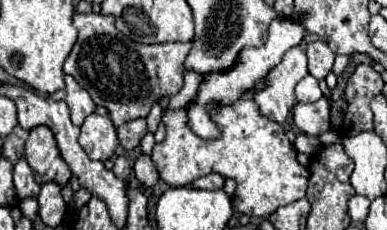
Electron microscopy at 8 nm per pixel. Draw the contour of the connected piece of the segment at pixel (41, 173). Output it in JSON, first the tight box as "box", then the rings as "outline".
{"box":[25,125,71,187],"outline":[[[39,125],[29,131],[25,143],[25,159],[31,165],[35,173],[35,181],[39,185],[55,181],[63,187],[71,177],[71,171],[57,149],[55,137],[51,129],[45,125]]]}

